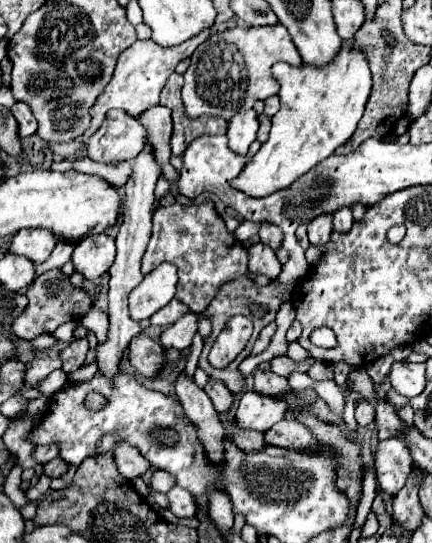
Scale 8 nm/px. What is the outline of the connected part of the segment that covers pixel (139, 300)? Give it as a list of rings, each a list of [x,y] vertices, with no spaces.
[[[162,263],[130,293],[130,317],[134,321],[148,319],[152,313],[162,309],[174,297],[176,269],[170,263]]]

